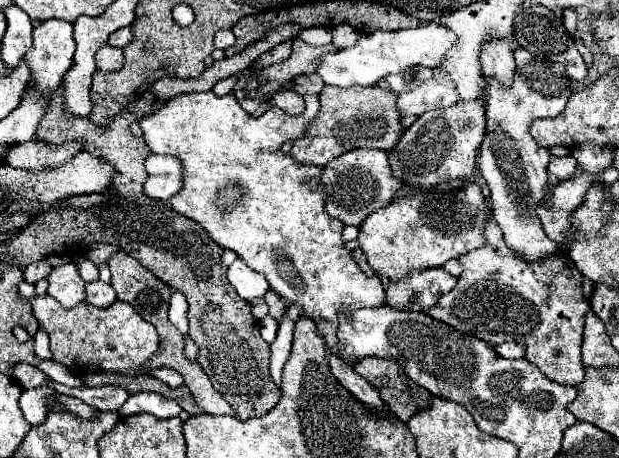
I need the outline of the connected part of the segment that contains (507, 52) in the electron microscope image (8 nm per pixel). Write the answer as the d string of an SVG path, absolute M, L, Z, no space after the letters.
M489 38L481 44L479 62L483 66L485 78L495 78L503 86L513 82L515 62L513 62L513 48L505 38Z

